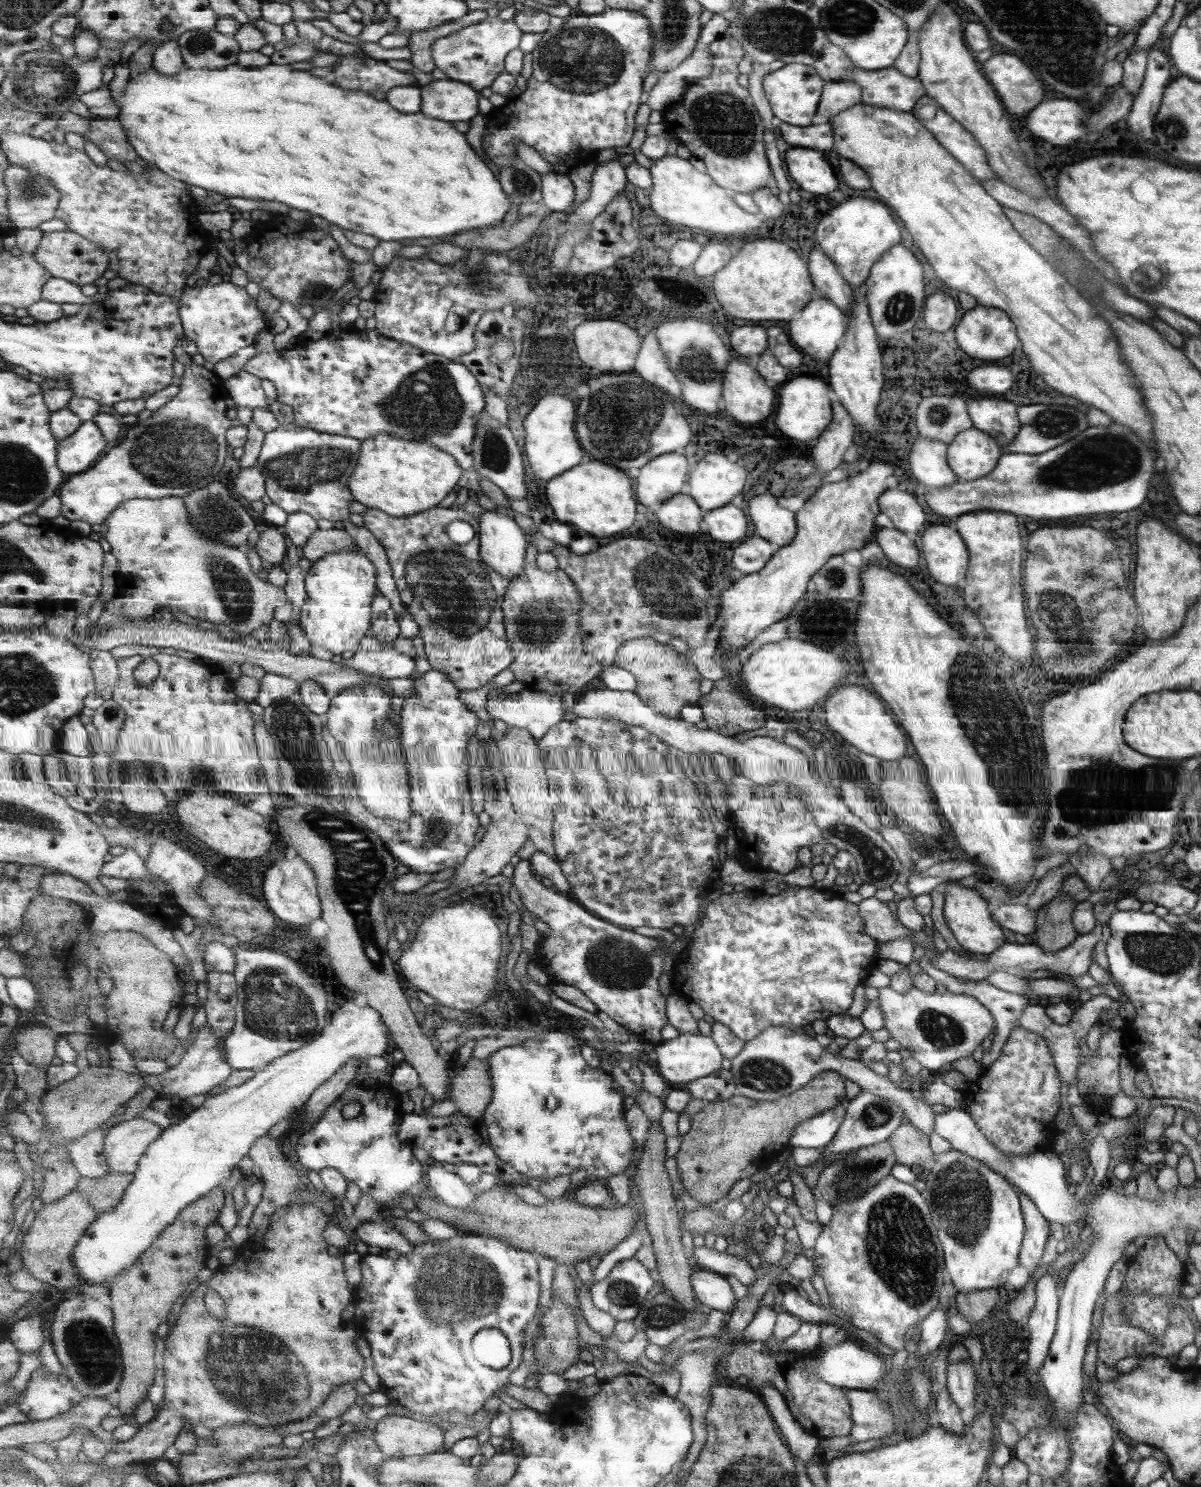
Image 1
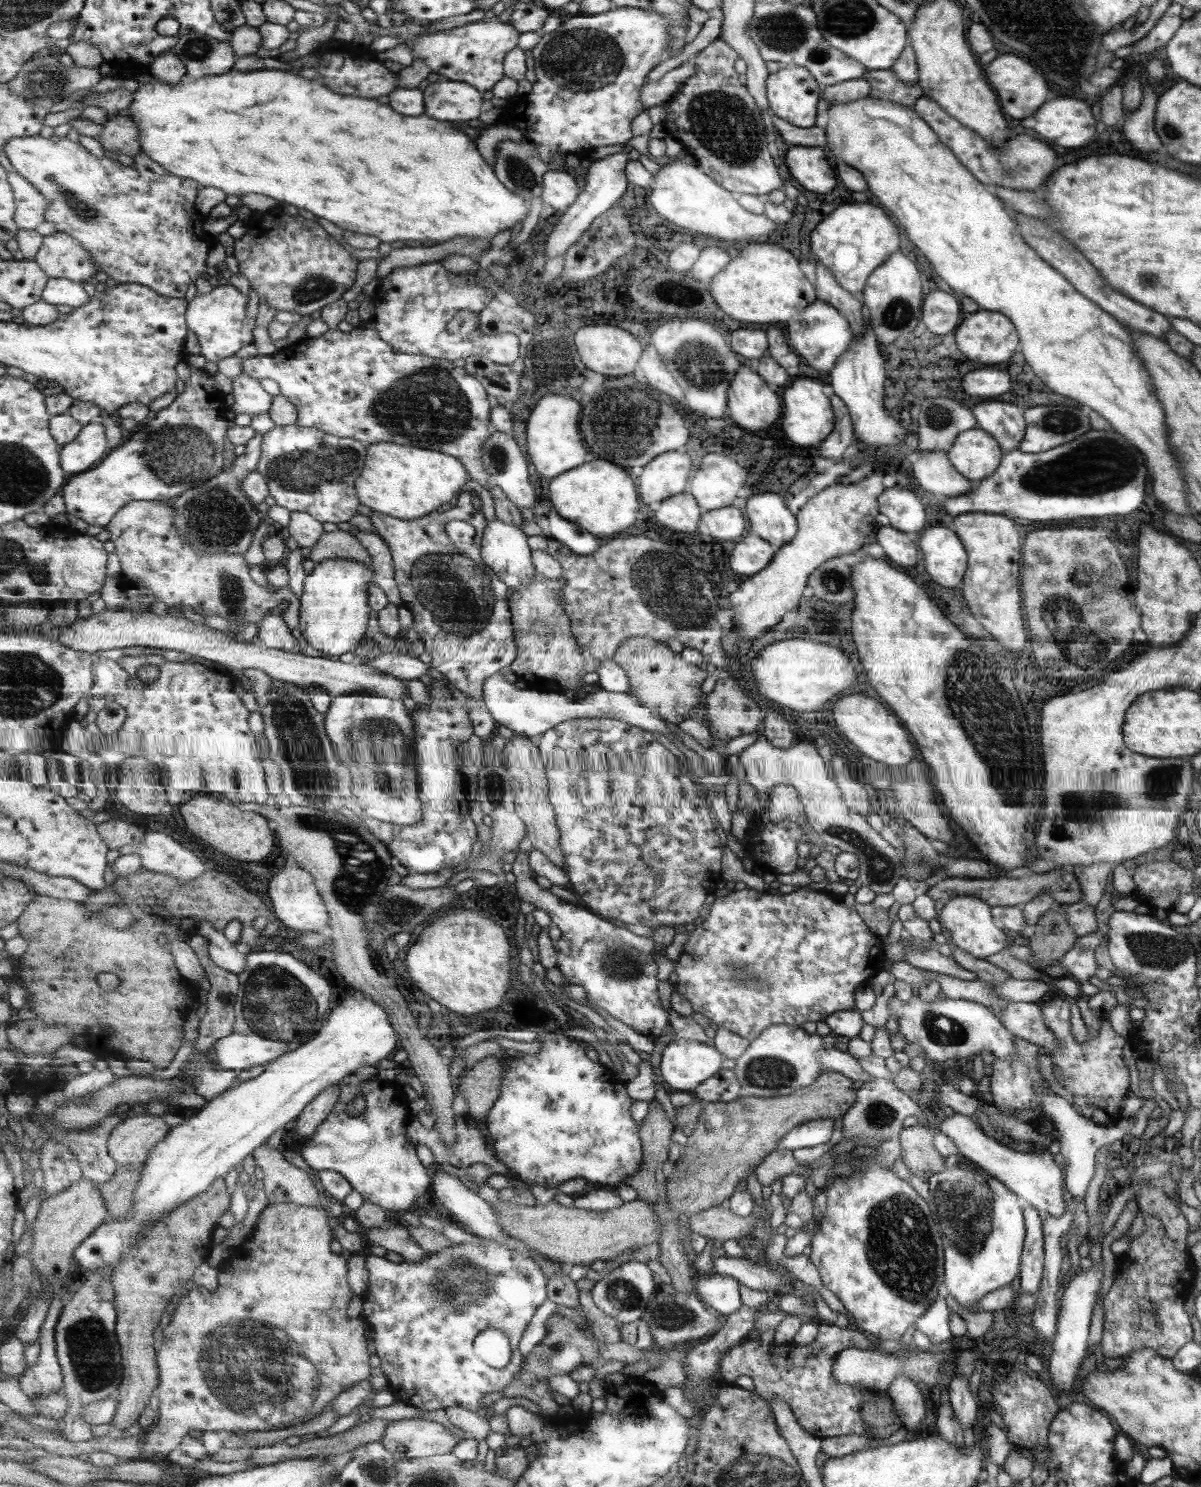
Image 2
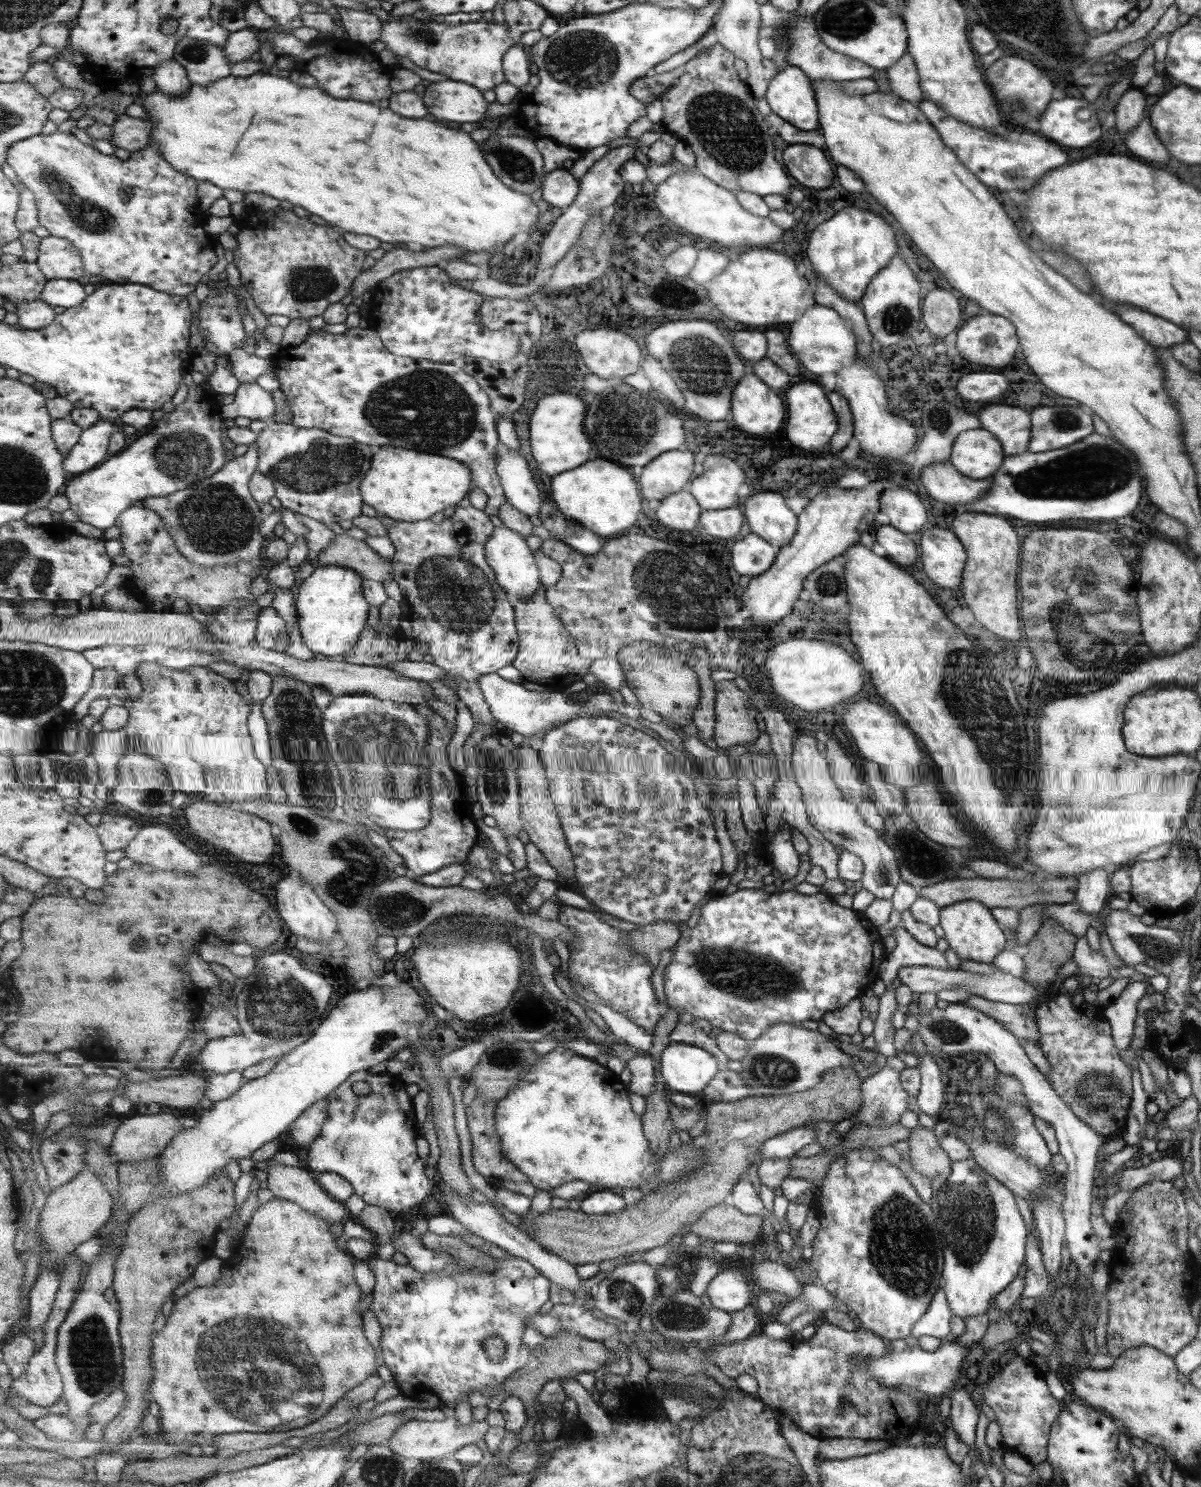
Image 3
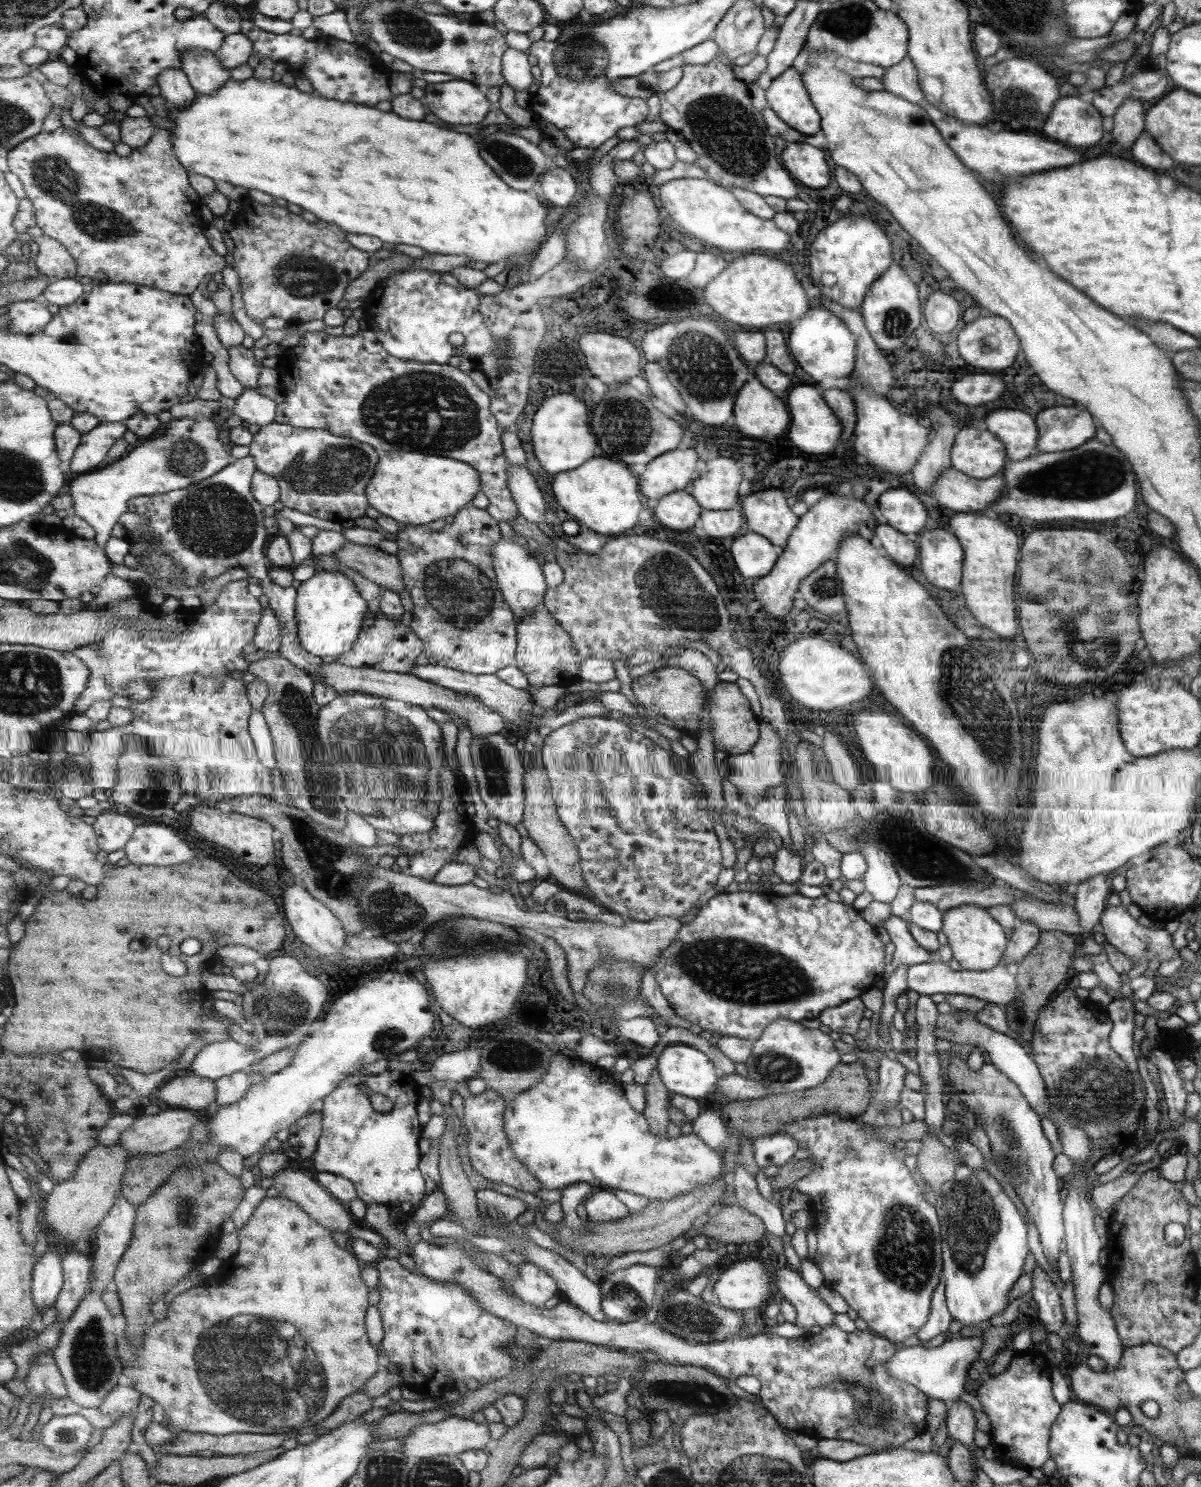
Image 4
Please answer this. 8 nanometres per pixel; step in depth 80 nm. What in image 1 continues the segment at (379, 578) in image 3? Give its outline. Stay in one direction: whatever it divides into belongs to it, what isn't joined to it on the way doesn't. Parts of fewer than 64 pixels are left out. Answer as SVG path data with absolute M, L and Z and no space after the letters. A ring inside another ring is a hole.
M331 527L330 529L317 529L313 532L307 544L299 549L299 553L300 556L314 563L329 553L355 549L359 549L359 546L351 534L344 528Z

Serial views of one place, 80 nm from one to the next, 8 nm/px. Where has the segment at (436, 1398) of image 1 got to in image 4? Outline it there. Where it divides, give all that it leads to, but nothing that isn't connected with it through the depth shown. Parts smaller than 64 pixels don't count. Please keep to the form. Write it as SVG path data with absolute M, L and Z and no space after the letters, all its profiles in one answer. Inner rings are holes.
M381 1259L377 1270L380 1273L380 1283L377 1285L380 1301L377 1308L384 1330L380 1349L384 1351L390 1363L401 1371L406 1386L419 1393L423 1399L433 1401L434 1398L442 1398L456 1388L458 1382L465 1383L469 1378L474 1378L479 1387L482 1387L505 1378L515 1369L511 1354L507 1354L503 1347L514 1342L518 1327L489 1312L467 1288L463 1288L461 1284L454 1285L452 1282L423 1278L418 1272L414 1274L407 1271L397 1259ZM532 1263L519 1265L517 1282L507 1283L509 1291L525 1304L532 1304L537 1308L543 1306L547 1300L555 1297L559 1292L559 1284L546 1270Z

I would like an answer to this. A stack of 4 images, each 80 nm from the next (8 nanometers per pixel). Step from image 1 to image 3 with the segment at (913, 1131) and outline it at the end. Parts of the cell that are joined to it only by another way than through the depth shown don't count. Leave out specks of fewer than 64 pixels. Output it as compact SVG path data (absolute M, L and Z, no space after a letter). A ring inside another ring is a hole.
M914 1127L905 1141L909 1145L907 1161L917 1174L929 1180L935 1177L947 1178L952 1162L941 1150L932 1131L925 1127Z

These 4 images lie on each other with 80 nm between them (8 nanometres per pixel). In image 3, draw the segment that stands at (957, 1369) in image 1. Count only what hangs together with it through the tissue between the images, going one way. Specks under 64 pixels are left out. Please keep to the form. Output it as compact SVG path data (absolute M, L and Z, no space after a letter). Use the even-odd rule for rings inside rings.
M963 1382L951 1391L948 1398L950 1399L948 1420L951 1423L952 1429L969 1446L969 1452L975 1454L977 1450L974 1445L974 1428L978 1413L977 1409L975 1409L976 1404L971 1400L968 1388L965 1387Z

